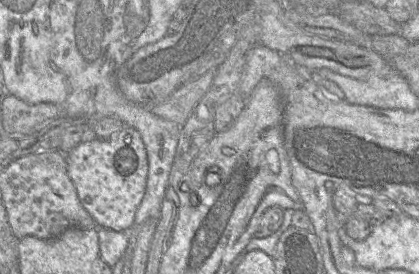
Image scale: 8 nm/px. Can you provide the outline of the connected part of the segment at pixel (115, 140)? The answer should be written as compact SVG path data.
M129 125L109 138L81 142L65 154L68 174L84 209L98 226L114 231L134 227L135 214L146 191L148 159L140 133Z

